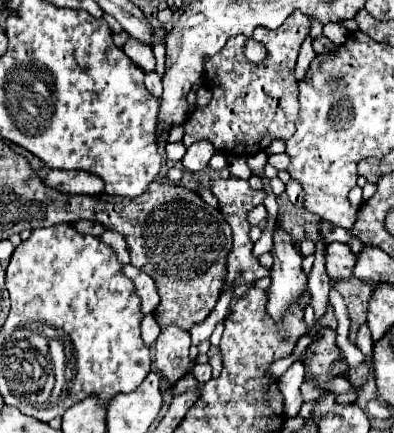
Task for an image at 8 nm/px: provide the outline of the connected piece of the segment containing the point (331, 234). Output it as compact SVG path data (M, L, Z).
M322 221L322 229L320 229L322 237L326 243L330 241L344 241L344 239L352 239L350 233L346 229L338 229L338 225L330 225L330 223L324 223Z

